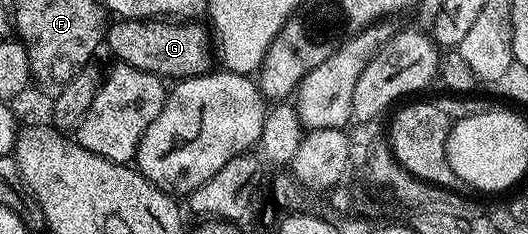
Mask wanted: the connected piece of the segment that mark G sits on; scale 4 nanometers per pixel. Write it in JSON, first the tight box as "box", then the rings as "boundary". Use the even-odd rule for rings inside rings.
{"box":[106,18,214,82],"boundary":[[[120,18],[106,33],[106,48],[117,56],[117,61],[134,66],[138,70],[155,72],[161,78],[173,76],[171,79],[179,82],[190,76],[203,76],[214,68],[214,40],[209,29],[207,32],[202,25],[194,23],[198,22],[177,22],[172,18]]]}

